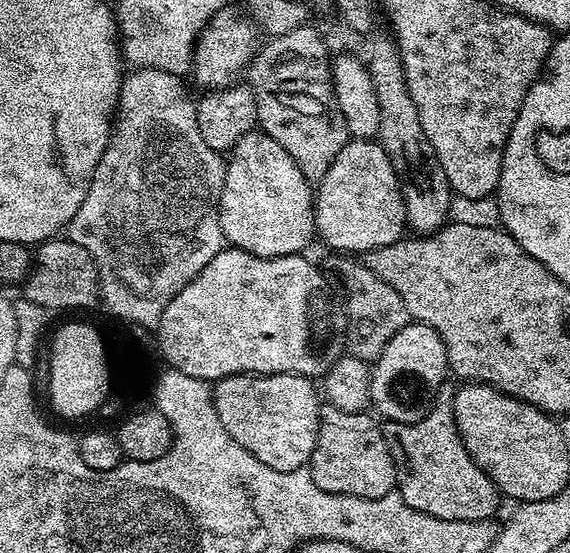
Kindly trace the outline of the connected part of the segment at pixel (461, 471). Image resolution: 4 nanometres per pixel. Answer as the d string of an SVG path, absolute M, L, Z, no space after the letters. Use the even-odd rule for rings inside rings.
M448 384L441 385L428 415L414 423L385 421L382 426L384 439L396 465L398 493L402 500L406 500L406 504L410 504L410 508L418 508L418 512L426 512L426 516L438 516L438 520L481 524L480 522L495 516L496 509L499 508L500 502L502 503L502 495L490 480L490 476L486 476L486 472L482 472L482 468L474 464L470 452L466 452L462 444L462 436L454 420L453 393L453 387L448 387Z

